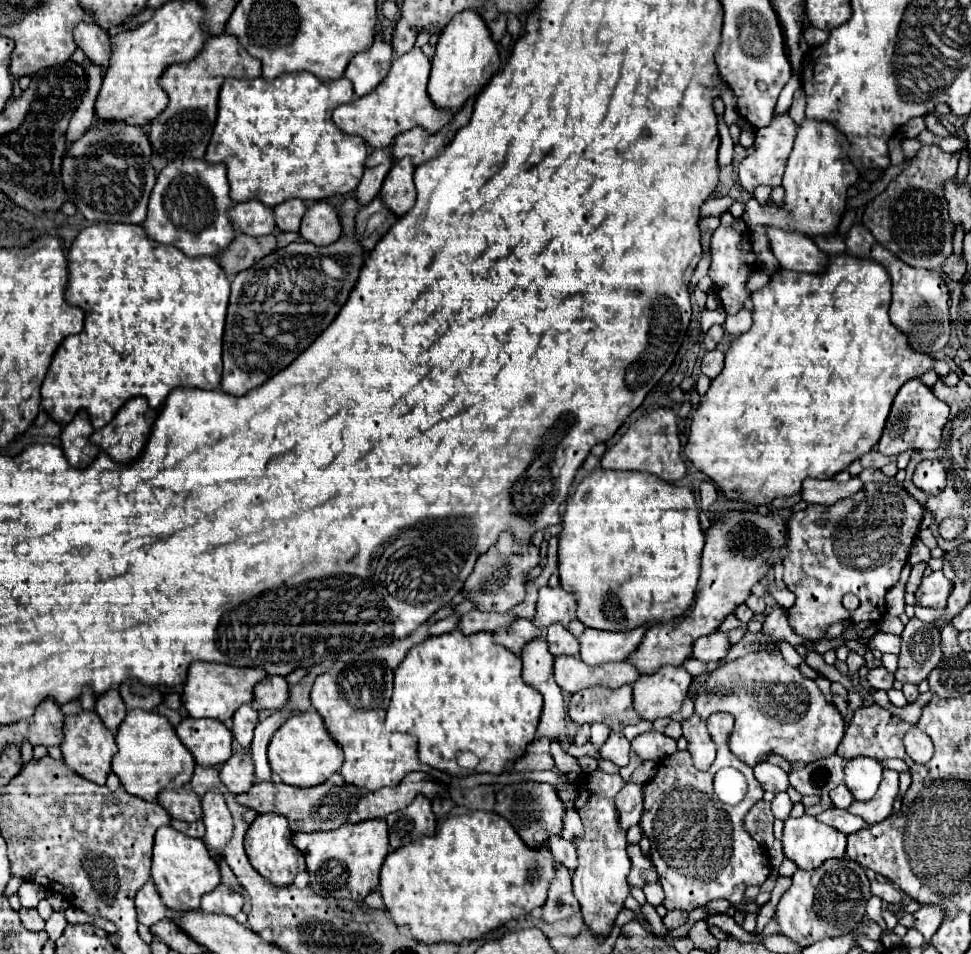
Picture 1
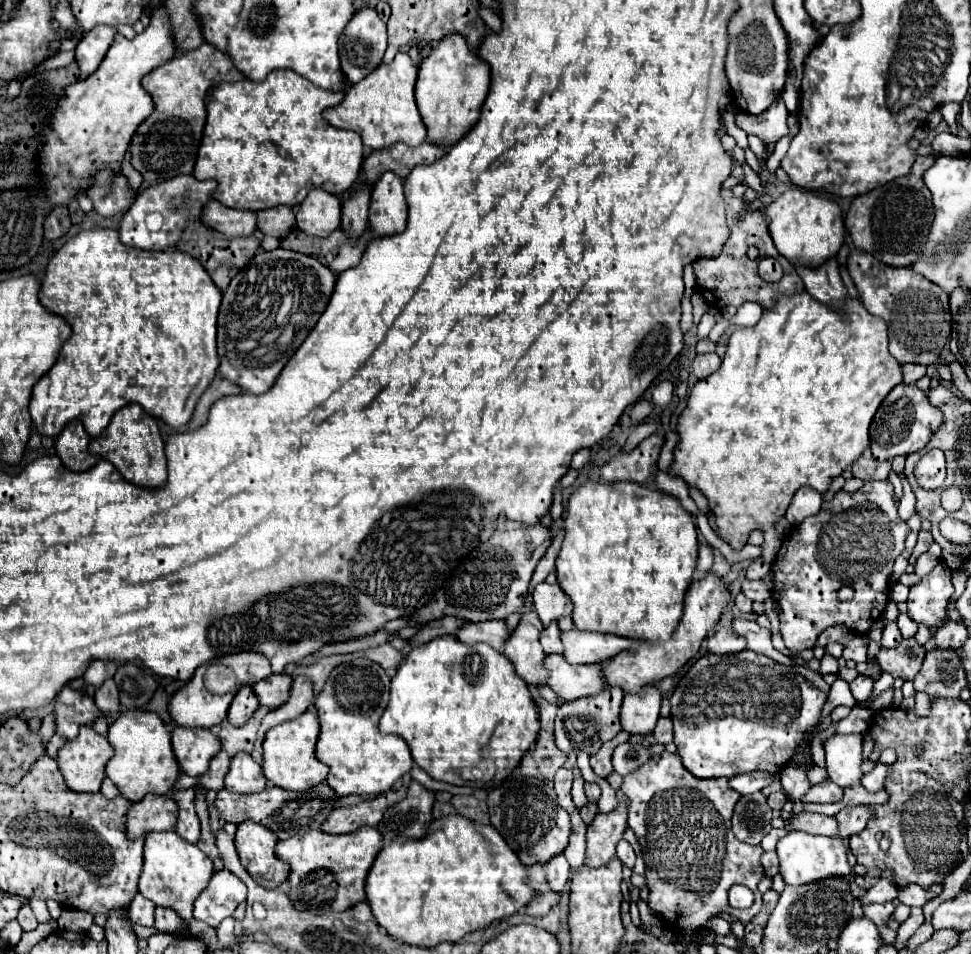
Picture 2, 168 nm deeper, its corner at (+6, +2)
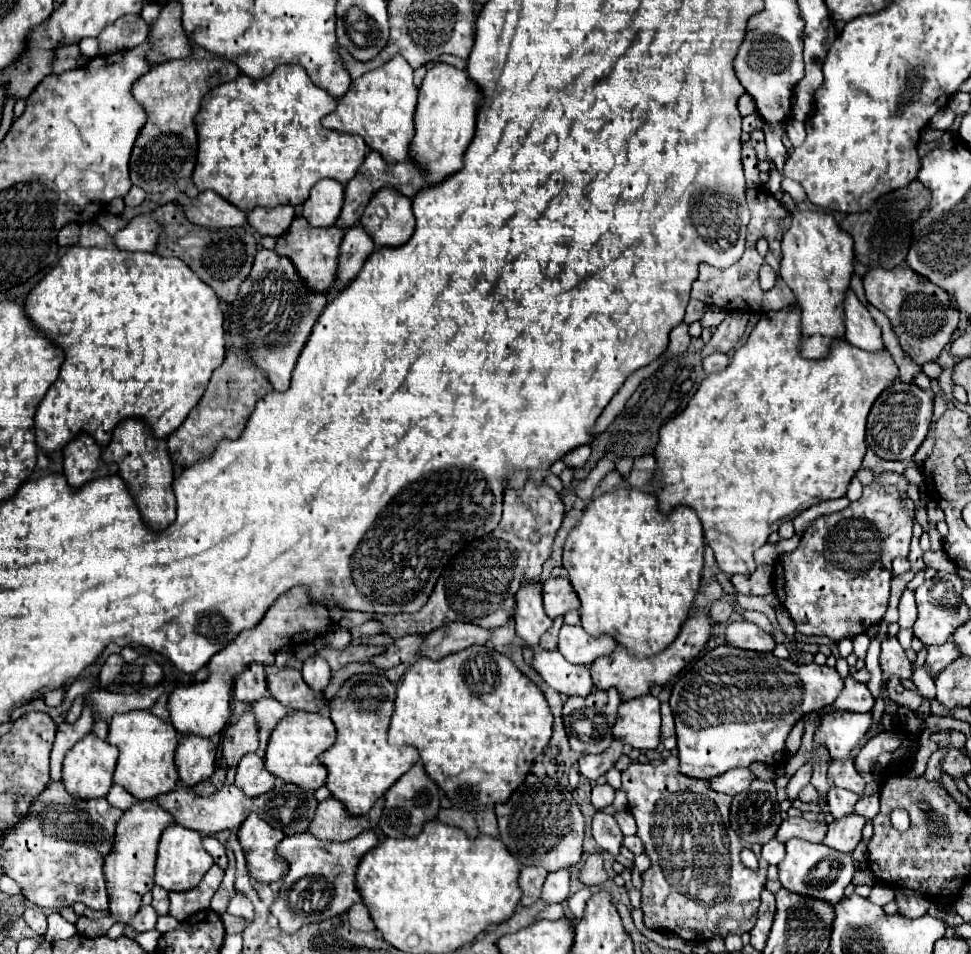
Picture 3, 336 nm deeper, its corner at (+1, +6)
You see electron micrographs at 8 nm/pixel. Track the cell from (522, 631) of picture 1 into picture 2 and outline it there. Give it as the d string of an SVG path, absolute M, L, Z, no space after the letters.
M487 620L487 622L477 622L477 624L463 624L455 632L455 638L459 642L467 642L467 644L485 642L491 648L501 650L505 640L509 638L509 632L507 632L503 620Z

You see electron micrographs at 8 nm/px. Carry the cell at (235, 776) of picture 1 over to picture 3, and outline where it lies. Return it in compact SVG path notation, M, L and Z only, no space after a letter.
M246 754L236 768L236 786L250 798L274 788L274 780L276 778L264 768L264 760L258 754Z

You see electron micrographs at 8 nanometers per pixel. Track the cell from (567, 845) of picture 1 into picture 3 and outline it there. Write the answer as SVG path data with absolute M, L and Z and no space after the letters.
M556 870L550 872L546 882L544 882L544 890L542 890L542 900L552 904L552 902L564 902L568 898L570 890L570 870Z

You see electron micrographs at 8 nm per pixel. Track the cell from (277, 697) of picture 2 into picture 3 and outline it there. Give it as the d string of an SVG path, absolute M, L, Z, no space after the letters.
M280 668L272 674L266 676L268 690L270 694L284 704L286 708L292 710L306 710L306 712L316 712L318 702L322 696L314 696L314 692L308 688L308 684L302 680L300 670L296 668Z

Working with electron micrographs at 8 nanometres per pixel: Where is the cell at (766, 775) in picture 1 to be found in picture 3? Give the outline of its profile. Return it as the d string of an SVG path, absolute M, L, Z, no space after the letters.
M748 768L748 770L730 770L718 778L712 778L710 784L712 784L712 790L736 796L742 790L746 790L750 786L750 782L754 782L754 780L756 780L756 776Z

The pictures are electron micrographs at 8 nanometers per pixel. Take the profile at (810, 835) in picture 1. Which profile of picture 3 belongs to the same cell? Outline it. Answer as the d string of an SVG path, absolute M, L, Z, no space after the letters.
M792 838L786 842L786 858L778 864L780 882L786 890L796 894L820 898L826 902L840 902L844 896L844 888L852 882L854 876L854 860L850 854L842 854L838 850L830 850L826 844L806 842L802 838Z

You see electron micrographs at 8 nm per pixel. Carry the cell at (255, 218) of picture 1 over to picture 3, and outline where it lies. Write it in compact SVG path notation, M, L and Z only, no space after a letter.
M200 192L196 198L188 198L186 194L178 194L176 202L184 208L190 222L206 226L210 230L218 228L234 228L246 224L246 212L238 210L234 204L226 202L216 192Z

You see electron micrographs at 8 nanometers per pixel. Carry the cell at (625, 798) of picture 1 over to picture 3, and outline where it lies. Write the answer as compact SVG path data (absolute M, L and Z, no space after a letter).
M592 852L588 854L586 862L582 864L580 868L580 880L588 886L598 886L598 884L604 884L608 880L606 872L604 872L604 858L600 852Z

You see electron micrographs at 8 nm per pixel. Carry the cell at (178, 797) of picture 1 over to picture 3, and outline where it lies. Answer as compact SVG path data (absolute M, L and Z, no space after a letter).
M140 800L124 816L118 820L116 826L116 844L112 854L106 856L104 862L104 876L108 884L110 896L110 914L116 918L118 924L124 926L124 936L134 938L138 932L130 926L134 914L142 906L142 896L154 888L154 864L156 864L156 850L160 836L166 826L170 826L174 818L168 810L164 810L156 800Z

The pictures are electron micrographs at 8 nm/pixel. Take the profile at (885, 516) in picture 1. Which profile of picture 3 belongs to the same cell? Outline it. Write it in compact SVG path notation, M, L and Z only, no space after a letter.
M882 472L848 508L816 518L798 548L778 558L774 592L804 636L854 638L876 626L890 598L892 560L908 556L914 510L904 510L904 478Z

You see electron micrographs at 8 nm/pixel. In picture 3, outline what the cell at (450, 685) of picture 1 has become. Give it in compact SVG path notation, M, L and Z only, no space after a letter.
M470 646L440 660L418 656L398 682L394 714L390 718L388 742L410 744L420 752L426 774L446 792L454 806L476 814L496 802L506 802L524 782L534 758L546 748L552 736L552 714L538 686L528 680L510 658L490 646Z

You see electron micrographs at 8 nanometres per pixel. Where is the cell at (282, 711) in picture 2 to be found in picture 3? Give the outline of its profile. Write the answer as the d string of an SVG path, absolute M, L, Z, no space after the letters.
M312 656L312 658L304 660L302 676L308 682L308 686L314 688L316 694L322 694L324 688L328 686L328 682L330 682L330 668L328 668L326 660L322 660L318 656Z

